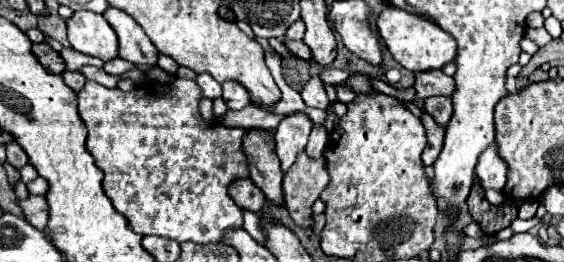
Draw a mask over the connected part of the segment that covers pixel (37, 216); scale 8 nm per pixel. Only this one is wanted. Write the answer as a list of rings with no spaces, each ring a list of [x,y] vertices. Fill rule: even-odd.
[[[28,195],[26,199],[16,199],[16,203],[20,205],[24,219],[26,219],[32,227],[36,227],[36,229],[40,229],[40,231],[46,229],[46,221],[48,221],[48,203],[46,203],[44,197]]]

